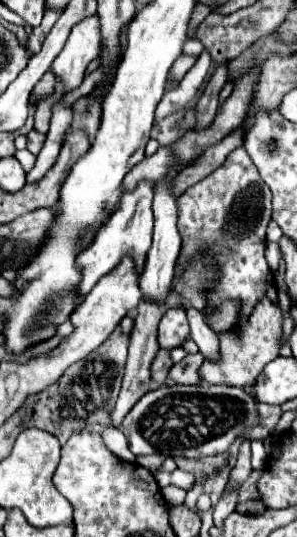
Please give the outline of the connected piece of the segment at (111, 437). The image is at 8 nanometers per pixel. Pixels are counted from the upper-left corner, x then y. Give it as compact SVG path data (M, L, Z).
M107 427L103 431L103 439L105 439L105 445L109 445L109 449L123 461L129 461L129 463L135 463L135 455L127 449L127 439L125 435L119 431L119 429L113 429L113 427Z

